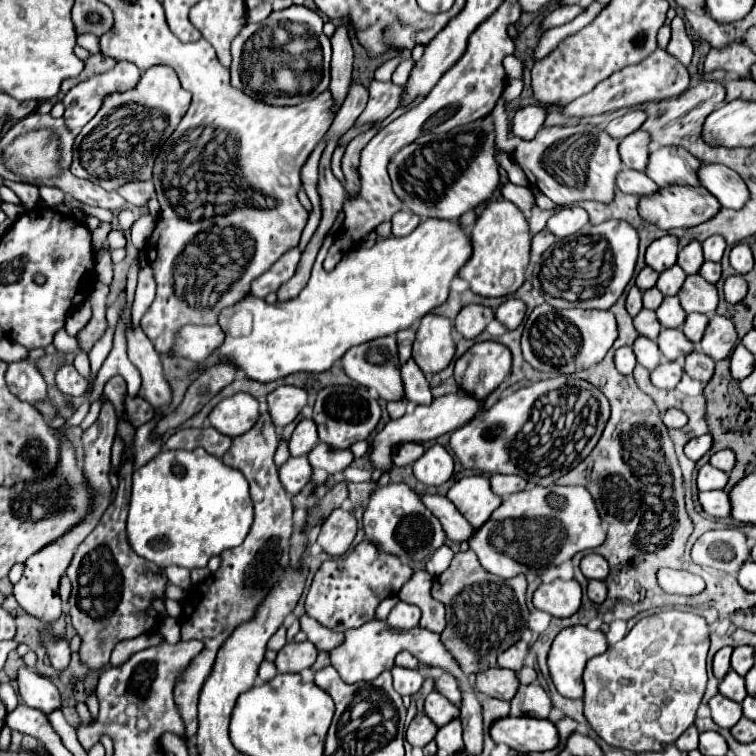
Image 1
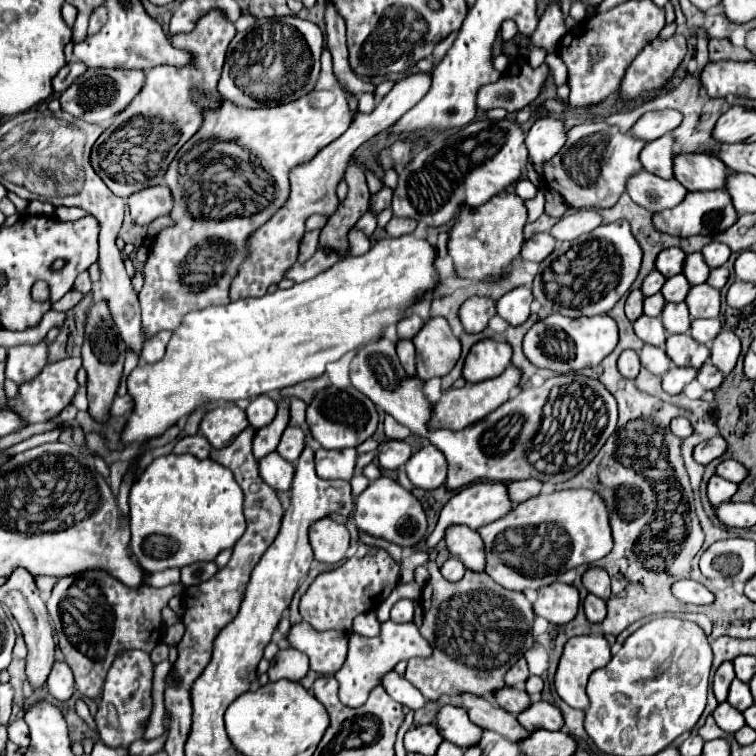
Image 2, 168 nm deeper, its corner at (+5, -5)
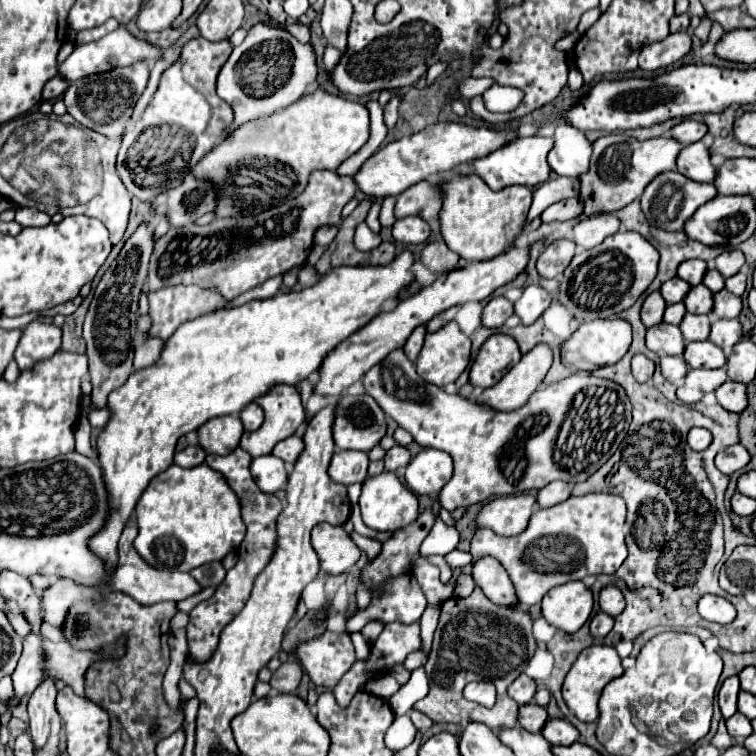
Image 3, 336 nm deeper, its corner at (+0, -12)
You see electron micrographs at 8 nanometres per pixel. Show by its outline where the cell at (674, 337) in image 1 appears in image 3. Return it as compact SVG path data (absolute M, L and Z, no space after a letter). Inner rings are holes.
M708 340L686 344L684 360L690 368L722 368L726 364L724 352Z

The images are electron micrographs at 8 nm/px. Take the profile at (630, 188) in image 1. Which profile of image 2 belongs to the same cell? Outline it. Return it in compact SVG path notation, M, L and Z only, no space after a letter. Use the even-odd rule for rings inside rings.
M639 171L627 181L627 193L647 211L661 213L663 209L679 205L689 191L677 179L661 179L653 173Z

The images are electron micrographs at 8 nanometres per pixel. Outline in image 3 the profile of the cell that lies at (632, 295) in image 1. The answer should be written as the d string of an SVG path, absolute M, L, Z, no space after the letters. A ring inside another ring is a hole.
M652 292L646 296L644 304L642 304L642 310L640 310L640 318L642 318L642 324L646 328L650 326L656 326L662 322L662 312L666 308L666 302L664 298L660 296L660 292Z

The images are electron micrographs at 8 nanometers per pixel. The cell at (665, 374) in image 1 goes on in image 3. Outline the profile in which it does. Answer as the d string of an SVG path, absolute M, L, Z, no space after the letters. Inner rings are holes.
M704 368L690 370L686 374L686 378L684 378L684 382L678 386L676 396L684 404L694 404L706 392L716 390L726 380L728 380L728 376L726 376L726 370L724 368L720 368L720 370L704 370Z

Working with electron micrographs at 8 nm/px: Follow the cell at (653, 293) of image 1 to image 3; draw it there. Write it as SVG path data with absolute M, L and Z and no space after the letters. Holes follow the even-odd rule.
M682 302L670 304L670 306L666 306L666 310L664 310L664 322L666 322L666 324L680 324L684 312L686 312L686 308L684 308Z

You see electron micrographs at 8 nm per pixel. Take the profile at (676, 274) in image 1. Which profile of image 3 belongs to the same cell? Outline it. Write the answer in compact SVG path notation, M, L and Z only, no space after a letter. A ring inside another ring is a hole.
M698 284L690 288L688 296L684 296L682 302L692 314L708 314L712 310L712 292L704 284Z

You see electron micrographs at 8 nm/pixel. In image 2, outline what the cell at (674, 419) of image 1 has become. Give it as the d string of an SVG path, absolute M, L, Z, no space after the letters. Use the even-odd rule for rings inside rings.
M677 417L675 423L671 423L671 431L679 437L679 439L687 439L693 433L693 427L689 423L689 419L685 417Z

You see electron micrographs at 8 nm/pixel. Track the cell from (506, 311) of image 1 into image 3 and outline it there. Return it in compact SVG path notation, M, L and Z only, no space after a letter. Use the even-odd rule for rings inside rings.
M526 286L522 290L522 296L514 302L514 314L520 318L522 324L534 324L550 302L552 298L544 288Z

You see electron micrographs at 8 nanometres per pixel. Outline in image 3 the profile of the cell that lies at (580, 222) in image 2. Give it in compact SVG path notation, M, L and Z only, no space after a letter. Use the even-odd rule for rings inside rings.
M598 214L582 218L572 230L572 240L580 250L588 250L602 244L602 240L612 236L618 228L620 220L614 214Z

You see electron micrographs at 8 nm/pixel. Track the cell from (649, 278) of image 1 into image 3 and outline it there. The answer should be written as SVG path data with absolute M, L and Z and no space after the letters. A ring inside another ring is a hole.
M672 278L672 280L668 280L668 282L662 284L660 294L664 296L664 300L668 304L674 304L674 302L682 302L682 298L688 294L688 290L690 290L688 282L684 282L680 278Z

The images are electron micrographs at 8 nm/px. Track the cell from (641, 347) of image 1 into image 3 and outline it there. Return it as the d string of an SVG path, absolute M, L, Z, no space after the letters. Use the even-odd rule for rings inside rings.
M662 356L660 358L660 370L662 370L662 376L672 382L672 384L682 384L686 372L688 372L688 366L684 364L684 358L682 356Z

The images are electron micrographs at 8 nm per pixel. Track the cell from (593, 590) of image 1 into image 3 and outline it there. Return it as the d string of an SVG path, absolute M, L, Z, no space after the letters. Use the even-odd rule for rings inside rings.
M600 610L600 612L592 618L592 622L590 622L590 634L592 634L594 638L604 638L604 636L612 630L612 626L614 626L614 618Z

